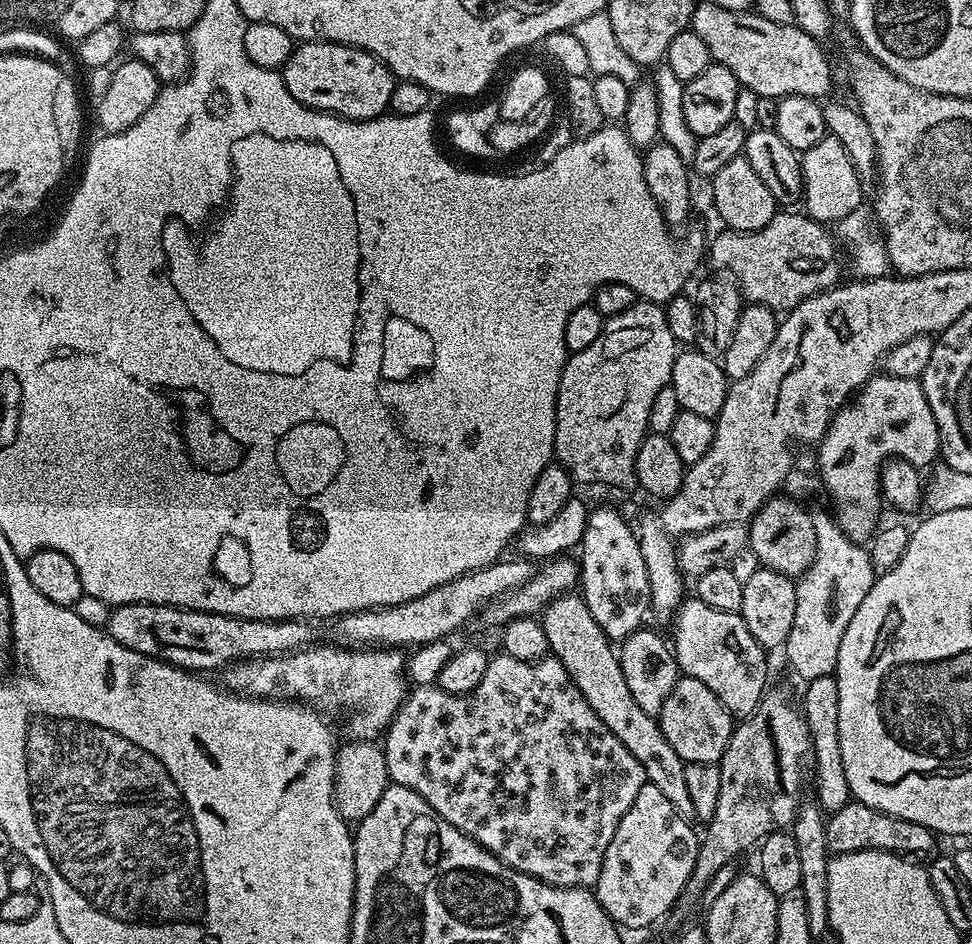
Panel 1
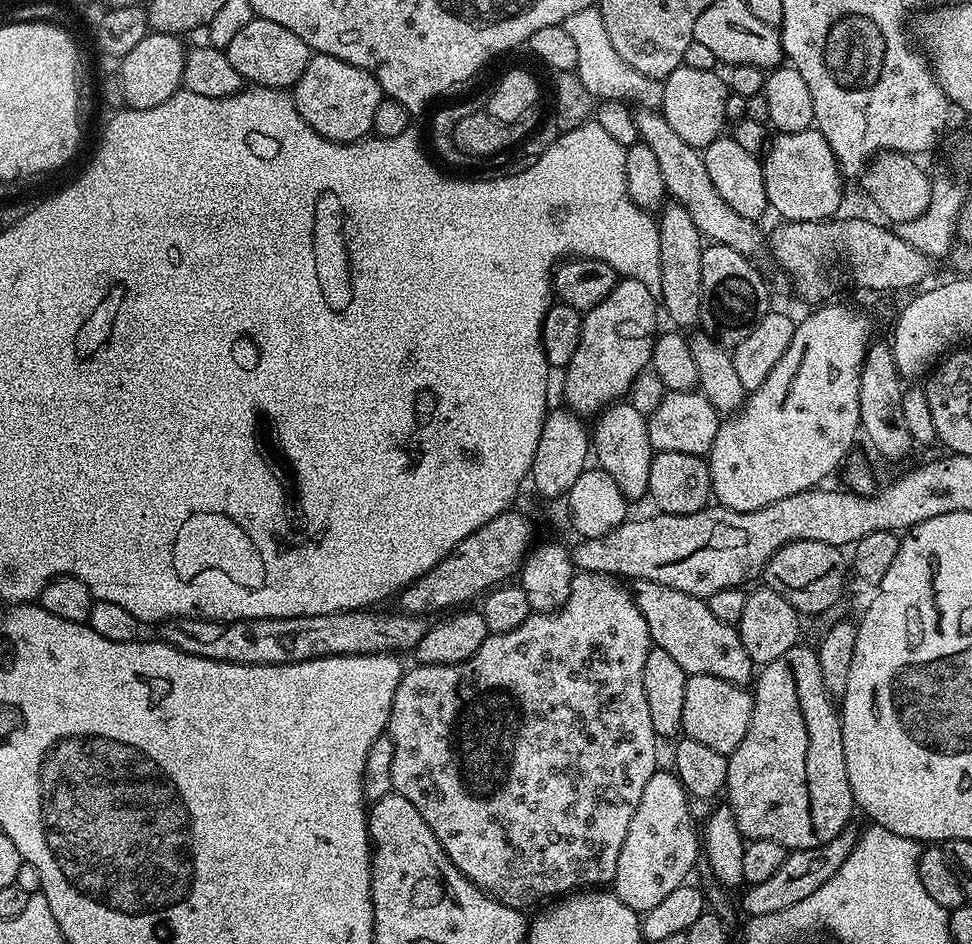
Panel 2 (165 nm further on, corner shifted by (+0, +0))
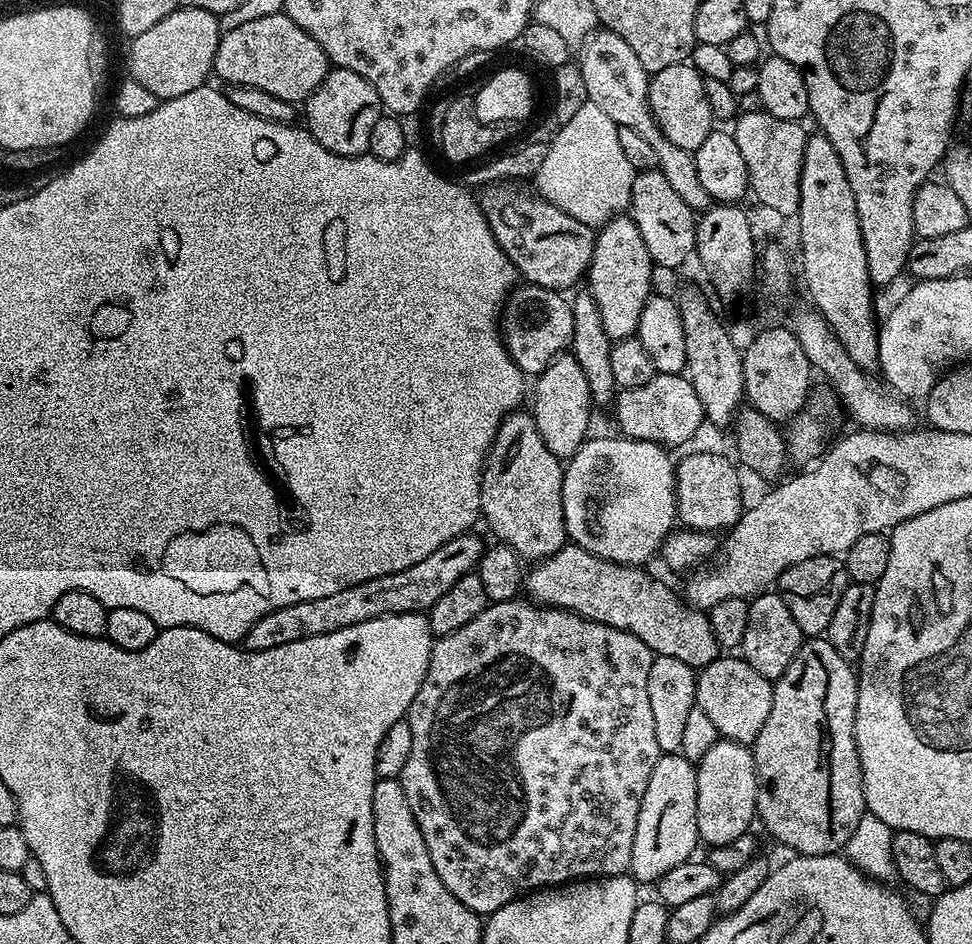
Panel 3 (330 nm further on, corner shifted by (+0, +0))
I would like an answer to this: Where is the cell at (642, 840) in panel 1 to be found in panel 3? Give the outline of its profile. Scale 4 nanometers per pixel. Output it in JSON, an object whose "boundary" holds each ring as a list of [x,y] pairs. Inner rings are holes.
{"boundary":[[[664,754],[650,770],[646,794],[638,810],[638,826],[634,830],[631,875],[637,881],[658,882],[666,870],[674,870],[682,862],[693,859],[700,839],[698,832],[698,782],[693,761],[679,754]]]}

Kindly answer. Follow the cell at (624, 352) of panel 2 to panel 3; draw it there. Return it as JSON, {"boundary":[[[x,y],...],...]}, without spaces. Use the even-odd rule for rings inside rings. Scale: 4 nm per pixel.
{"boundary":[[[621,214],[596,232],[592,265],[586,273],[586,288],[598,306],[602,330],[609,340],[615,342],[635,337],[642,310],[654,292],[653,267],[650,250],[646,250],[646,242],[642,242],[642,234],[638,234],[638,226],[631,215]]]}

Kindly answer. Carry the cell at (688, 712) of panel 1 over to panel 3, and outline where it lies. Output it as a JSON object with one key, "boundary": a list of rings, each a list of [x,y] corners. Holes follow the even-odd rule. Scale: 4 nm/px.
{"boundary":[[[736,654],[721,655],[719,660],[710,662],[705,668],[699,669],[696,678],[696,707],[710,717],[711,724],[718,729],[718,734],[725,740],[750,746],[758,738],[762,726],[770,715],[773,681],[767,680],[754,666],[750,666]]]}

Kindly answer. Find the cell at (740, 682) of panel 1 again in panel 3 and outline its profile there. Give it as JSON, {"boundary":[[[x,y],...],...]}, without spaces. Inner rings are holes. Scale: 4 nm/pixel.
{"boundary":[[[568,542],[553,556],[533,563],[527,569],[523,587],[541,606],[564,608],[588,620],[634,634],[657,656],[678,658],[678,662],[686,662],[686,666],[697,670],[719,660],[722,649],[718,638],[714,638],[714,630],[710,630],[707,615],[681,597],[680,601],[674,589],[644,571],[648,570],[595,556]]]}

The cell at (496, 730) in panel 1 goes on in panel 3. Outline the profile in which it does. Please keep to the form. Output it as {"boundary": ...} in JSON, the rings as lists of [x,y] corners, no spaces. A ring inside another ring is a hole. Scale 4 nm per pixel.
{"boundary":[[[524,598],[489,603],[482,614],[466,622],[462,630],[454,630],[454,634],[446,634],[433,643],[426,678],[422,678],[422,686],[408,708],[406,719],[414,746],[410,746],[410,758],[406,758],[406,766],[398,779],[402,790],[406,790],[406,802],[410,802],[410,810],[422,830],[426,850],[430,850],[430,862],[434,862],[442,886],[446,886],[462,906],[477,914],[491,914],[529,892],[581,878],[622,876],[631,869],[634,830],[638,826],[642,794],[646,794],[650,770],[662,755],[654,734],[650,690],[646,690],[653,655],[646,642],[626,630],[588,620],[564,608],[541,606]]]}

